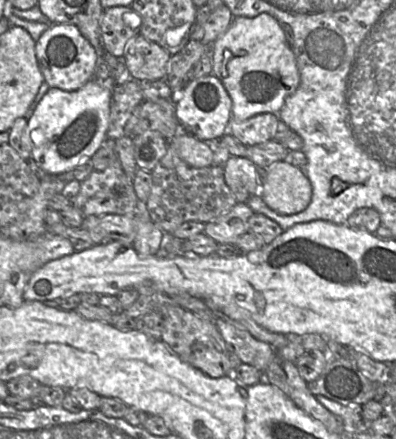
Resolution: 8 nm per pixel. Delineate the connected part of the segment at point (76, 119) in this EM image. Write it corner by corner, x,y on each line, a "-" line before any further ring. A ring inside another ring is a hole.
112,76
105,80
91,79
76,91
64,91
52,87
38,103
33,115
27,121
26,134
31,156
46,173
59,175
72,170
82,160
91,159
107,139
113,89
116,86

